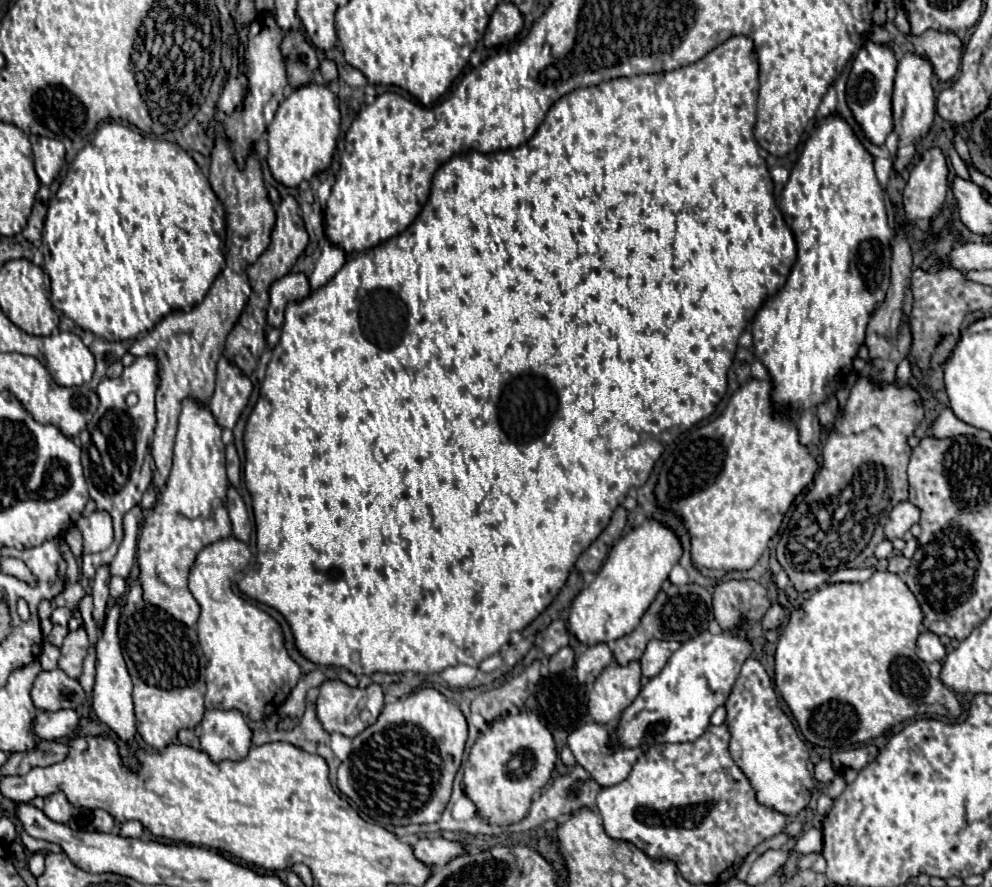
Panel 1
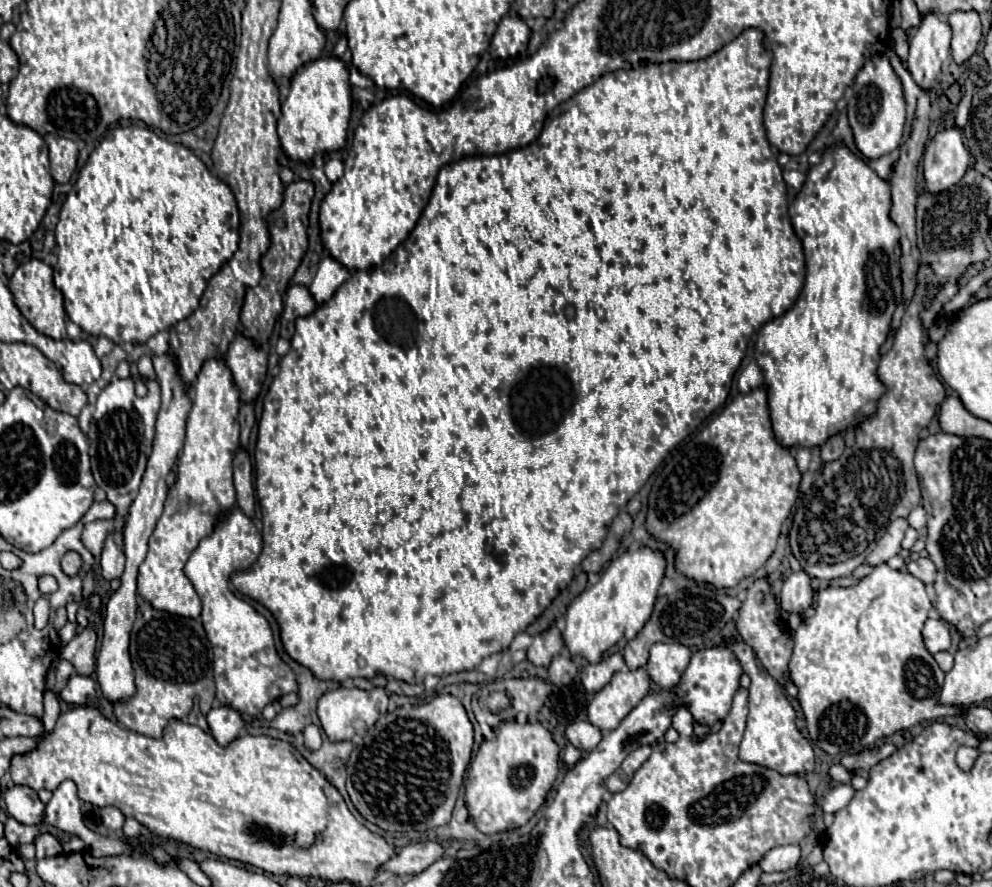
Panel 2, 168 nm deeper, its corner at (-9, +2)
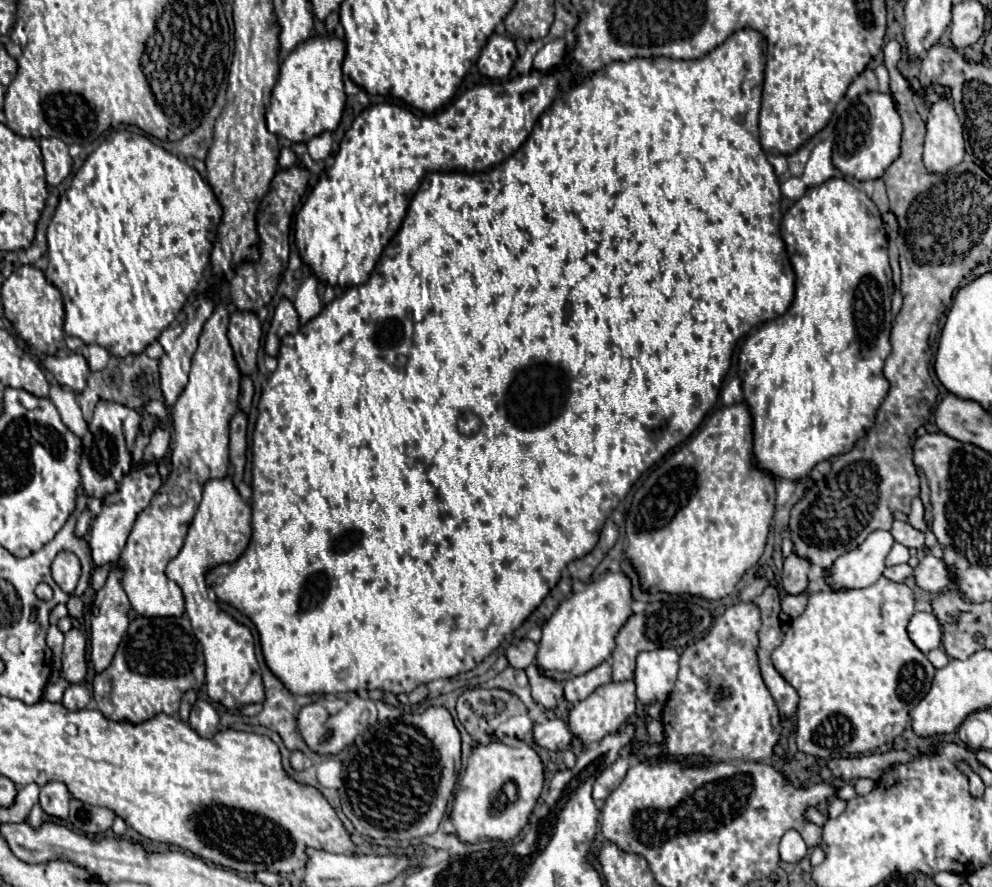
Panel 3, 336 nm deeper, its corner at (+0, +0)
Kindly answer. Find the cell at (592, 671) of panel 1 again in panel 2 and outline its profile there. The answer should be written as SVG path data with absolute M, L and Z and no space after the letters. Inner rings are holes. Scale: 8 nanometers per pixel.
M619 652L611 654L609 658L605 658L597 664L587 664L581 670L581 680L583 680L585 690L589 690L591 694L601 690L601 686L605 686L609 682L609 678L619 670L625 670L625 660Z

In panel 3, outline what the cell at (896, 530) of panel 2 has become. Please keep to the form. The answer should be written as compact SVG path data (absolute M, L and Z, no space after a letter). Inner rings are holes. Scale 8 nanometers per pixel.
M876 530L860 546L838 556L830 568L822 570L822 578L832 590L872 586L886 568L884 560L892 544L894 538L890 532Z

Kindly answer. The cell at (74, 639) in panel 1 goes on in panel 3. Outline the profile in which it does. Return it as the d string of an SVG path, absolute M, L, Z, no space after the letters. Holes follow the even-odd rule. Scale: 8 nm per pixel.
M72 628L64 636L62 676L72 684L82 682L87 674L86 645L87 638L84 638L84 634L78 628Z

